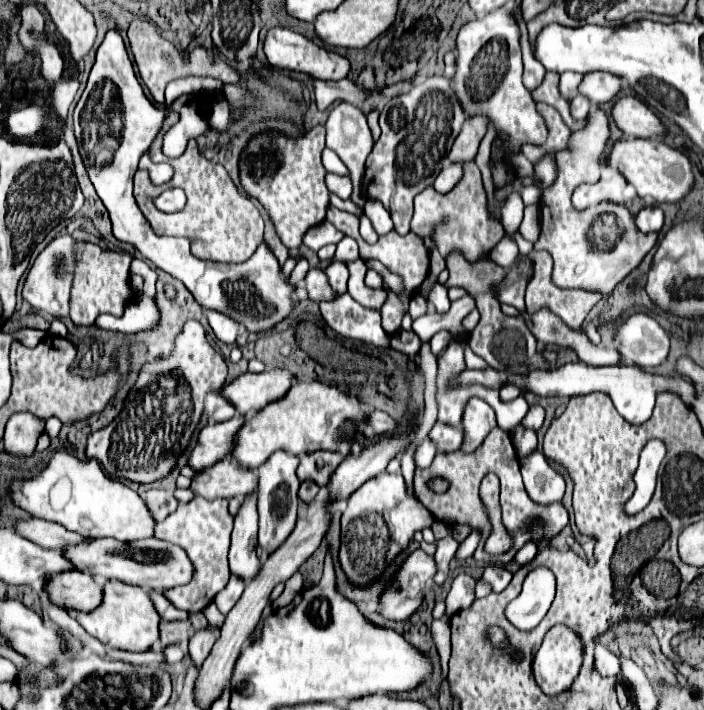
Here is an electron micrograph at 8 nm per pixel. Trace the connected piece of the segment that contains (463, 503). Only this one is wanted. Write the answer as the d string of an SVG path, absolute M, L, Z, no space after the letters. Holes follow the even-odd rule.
M494 428L486 436L484 444L480 444L480 448L476 448L476 452L462 452L462 450L458 450L458 452L438 452L434 462L428 468L424 468L424 470L416 468L416 472L414 472L414 494L438 520L448 522L448 524L468 522L474 528L480 526L484 530L484 536L488 538L490 530L492 530L492 524L488 522L488 514L486 514L484 502L480 498L480 482L488 472L494 472L500 478L502 520L504 520L504 526L508 528L508 532L514 538L512 550L502 554L502 556L496 556L498 564L508 564L510 560L514 560L516 552L526 542L530 542L530 540L532 542L552 540L568 526L568 512L562 506L562 502L550 504L550 506L540 506L540 504L536 504L528 498L528 494L524 490L524 484L522 484L518 456L516 456L516 450L512 446L510 434L500 430L500 428ZM434 476L444 476L444 478L450 480L450 490L446 494L434 494L434 492L428 490L426 482Z

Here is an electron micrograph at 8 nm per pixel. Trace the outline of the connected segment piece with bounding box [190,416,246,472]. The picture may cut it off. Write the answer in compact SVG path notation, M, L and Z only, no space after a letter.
M234 416L228 422L202 428L198 434L198 444L190 456L190 466L200 472L218 460L228 458L228 452L232 452L232 436L236 436L236 428L240 428L244 420L246 416Z

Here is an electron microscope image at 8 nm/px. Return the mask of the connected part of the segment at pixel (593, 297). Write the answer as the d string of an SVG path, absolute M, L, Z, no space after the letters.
M532 250L530 254L526 256L518 256L518 262L520 260L528 260L532 264L532 278L526 286L526 312L528 314L534 314L538 312L540 308L548 308L550 312L554 312L558 318L562 318L570 328L580 328L582 322L586 320L588 312L592 310L592 306L598 302L598 294L590 294L590 292L584 292L584 290L562 290L562 288L556 288L552 284L553 260L548 252L536 252Z

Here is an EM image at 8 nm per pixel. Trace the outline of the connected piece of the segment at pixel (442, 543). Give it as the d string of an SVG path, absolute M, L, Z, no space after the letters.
M446 536L446 538L438 540L436 546L438 546L438 550L434 554L434 560L438 564L438 574L434 576L434 582L436 584L444 584L450 578L449 563L459 547L459 542L454 540L454 536Z

